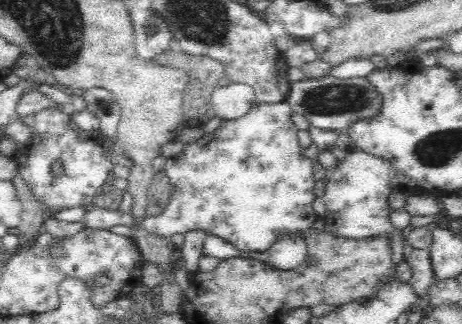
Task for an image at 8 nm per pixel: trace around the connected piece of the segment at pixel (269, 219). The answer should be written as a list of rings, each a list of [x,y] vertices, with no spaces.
[[[284,101],[255,104],[250,108],[250,111],[244,115],[244,117],[236,118],[235,120],[224,120],[222,123],[223,126],[220,127],[212,136],[208,138],[201,137],[198,141],[193,142],[192,144],[186,144],[186,147],[181,154],[166,159],[163,171],[168,176],[168,180],[176,186],[176,193],[174,193],[172,201],[168,203],[168,207],[166,207],[160,215],[150,217],[144,216],[143,218],[136,220],[136,218],[133,218],[131,214],[122,213],[120,211],[106,211],[93,206],[86,210],[83,219],[84,227],[109,230],[112,226],[123,225],[134,233],[138,231],[138,229],[143,229],[144,231],[156,234],[162,240],[170,238],[172,235],[178,235],[178,233],[182,233],[182,235],[184,235],[187,231],[202,230],[207,234],[224,238],[233,246],[236,246],[236,249],[238,249],[239,253],[242,254],[246,251],[264,251],[264,249],[266,249],[273,241],[278,240],[279,237],[285,233],[304,232],[310,229],[313,223],[320,218],[312,209],[312,203],[314,203],[315,200],[314,183],[316,183],[316,180],[313,174],[312,162],[310,159],[300,155],[302,149],[300,148],[300,143],[298,143],[296,137],[298,130],[292,121],[292,117],[294,117],[294,110],[292,110],[292,106],[288,104],[288,102]]]

